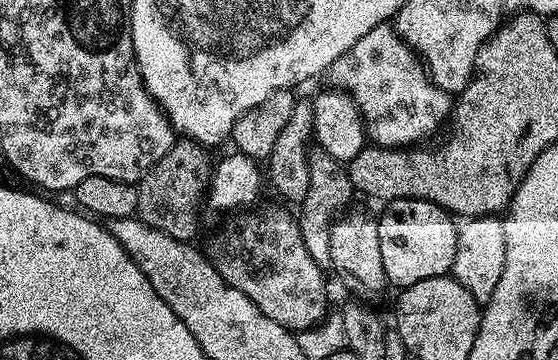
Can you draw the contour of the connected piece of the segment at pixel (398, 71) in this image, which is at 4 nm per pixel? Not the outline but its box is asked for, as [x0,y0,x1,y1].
[327,24,451,147]

